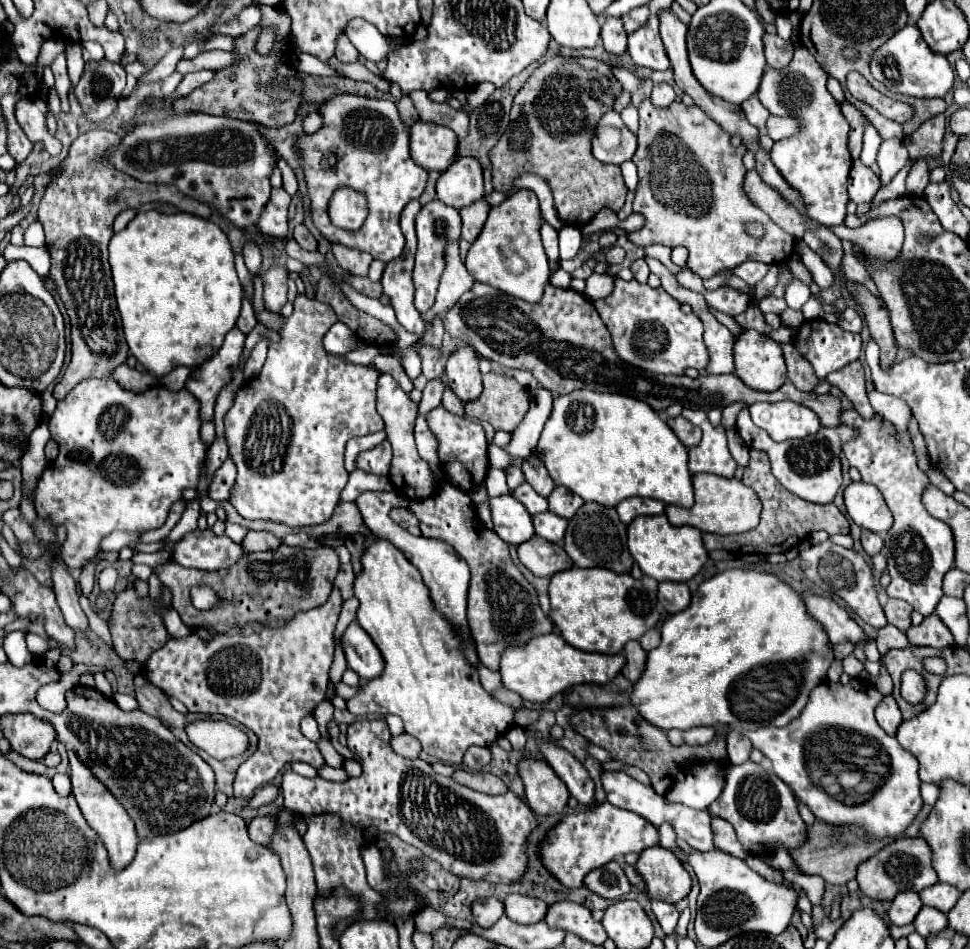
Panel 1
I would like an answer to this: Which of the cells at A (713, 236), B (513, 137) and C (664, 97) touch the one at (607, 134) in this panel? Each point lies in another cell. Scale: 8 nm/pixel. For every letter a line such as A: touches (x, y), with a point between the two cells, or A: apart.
A: touches (636, 147)
B: touches (592, 141)
C: apart

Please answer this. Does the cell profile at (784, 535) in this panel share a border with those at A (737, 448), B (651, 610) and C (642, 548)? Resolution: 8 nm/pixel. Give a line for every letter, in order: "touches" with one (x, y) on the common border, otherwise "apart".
A: touches (748, 459)
B: apart
C: touches (704, 543)

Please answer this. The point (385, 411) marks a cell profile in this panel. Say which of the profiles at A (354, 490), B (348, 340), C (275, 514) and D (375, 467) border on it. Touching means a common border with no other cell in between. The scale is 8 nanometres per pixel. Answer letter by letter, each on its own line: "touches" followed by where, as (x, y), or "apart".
A: touches (390, 482)
B: apart
C: touches (375, 403)
D: touches (392, 455)

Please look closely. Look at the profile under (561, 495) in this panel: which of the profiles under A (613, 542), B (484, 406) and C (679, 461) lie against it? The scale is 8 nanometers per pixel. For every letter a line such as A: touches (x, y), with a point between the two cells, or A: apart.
A: touches (576, 511)
B: apart
C: touches (571, 492)

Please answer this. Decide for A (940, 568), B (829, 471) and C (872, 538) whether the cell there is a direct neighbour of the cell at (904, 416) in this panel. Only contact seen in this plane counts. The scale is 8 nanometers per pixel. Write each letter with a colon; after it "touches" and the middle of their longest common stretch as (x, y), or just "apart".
A: touches (891, 424)
B: apart
C: apart

